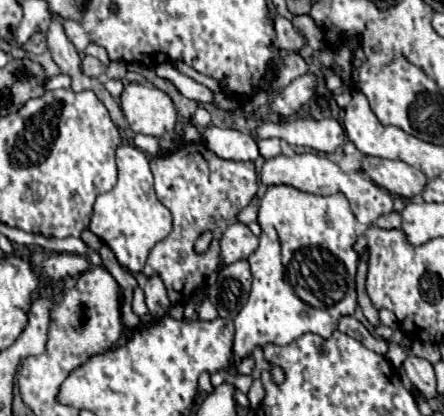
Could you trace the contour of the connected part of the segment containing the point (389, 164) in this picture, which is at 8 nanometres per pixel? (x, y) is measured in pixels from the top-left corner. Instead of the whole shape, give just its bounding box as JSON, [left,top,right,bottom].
[362,156,426,198]

